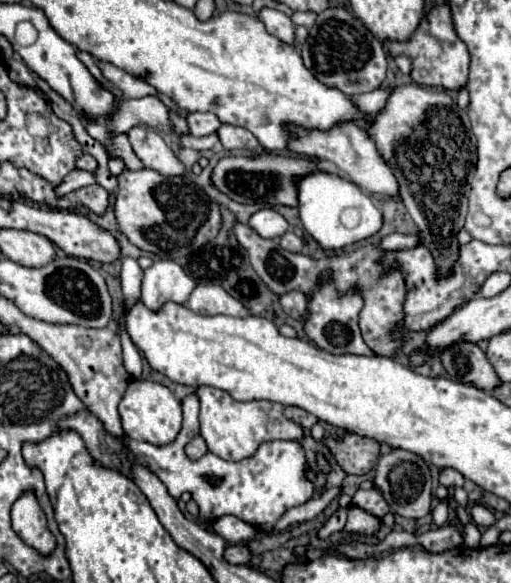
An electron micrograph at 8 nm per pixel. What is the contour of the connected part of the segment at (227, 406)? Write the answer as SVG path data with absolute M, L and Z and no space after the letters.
M207 385L199 387L195 393L201 403L201 411L199 411L201 437L205 439L209 451L219 455L225 461L241 461L253 455L263 441L273 441L273 439L301 441L303 439L303 429L283 415L285 407L279 403L271 403L271 401L241 403L241 401L233 401L229 393Z

